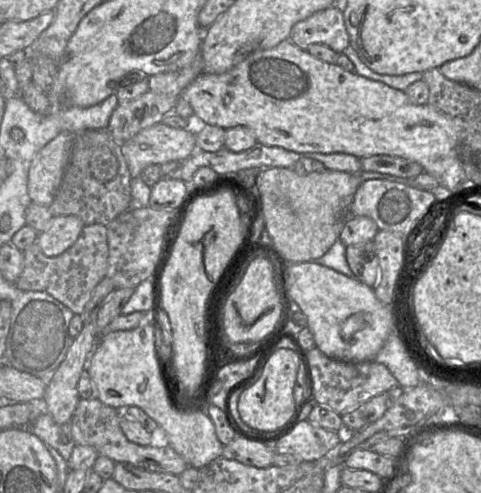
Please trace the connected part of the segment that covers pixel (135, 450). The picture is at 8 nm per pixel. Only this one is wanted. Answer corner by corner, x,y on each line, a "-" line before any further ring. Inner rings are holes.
97,398
80,399
70,420
75,445
93,447
99,455
116,462
127,462
150,472
180,475
187,467
185,460
170,446
142,446
127,439
120,427
122,411
102,403

